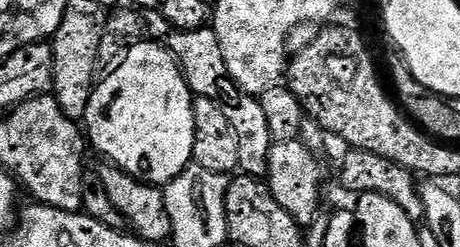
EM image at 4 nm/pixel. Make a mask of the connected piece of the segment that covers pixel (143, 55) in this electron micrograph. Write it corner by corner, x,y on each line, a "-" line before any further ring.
142,39
125,55
118,71
107,74
93,88
82,129
91,148
93,145
104,156
105,162
115,165
129,177
136,177
139,181
148,182
149,185
163,187
193,164
192,152
196,134
193,100
194,94
184,82
176,58
164,48
163,44
152,39

